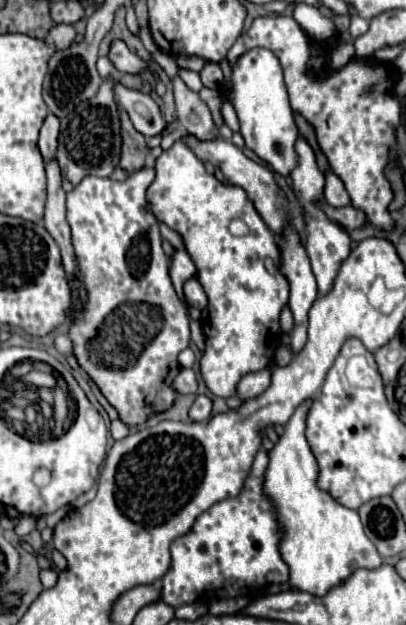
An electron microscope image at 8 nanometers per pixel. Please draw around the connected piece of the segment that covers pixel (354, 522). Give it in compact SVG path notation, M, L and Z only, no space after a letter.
M307 400L295 410L285 426L285 434L279 438L279 444L275 444L269 452L269 468L265 472L263 490L275 502L281 528L285 532L279 550L289 566L291 588L313 596L325 596L357 568L379 568L383 558L365 536L357 510L341 506L315 484L317 462L305 440L305 414L309 404L311 402Z

